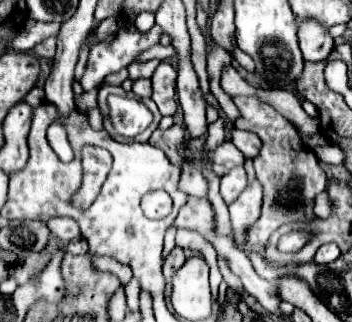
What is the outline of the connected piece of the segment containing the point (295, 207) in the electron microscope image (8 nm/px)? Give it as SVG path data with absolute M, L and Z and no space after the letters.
M236 96L234 104L240 110L240 118L234 122L238 130L256 132L262 140L262 150L254 158L254 170L264 186L262 214L254 222L254 228L246 232L248 246L268 248L270 236L286 222L312 222L314 198L326 190L326 172L322 170L316 154L302 142L296 128L270 104L262 102L258 96Z

